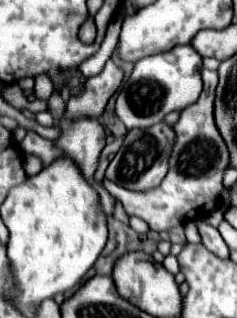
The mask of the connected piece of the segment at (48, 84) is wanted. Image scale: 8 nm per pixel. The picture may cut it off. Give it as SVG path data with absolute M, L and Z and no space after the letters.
M46 75L35 78L34 92L38 99L48 100L53 91L53 83Z

